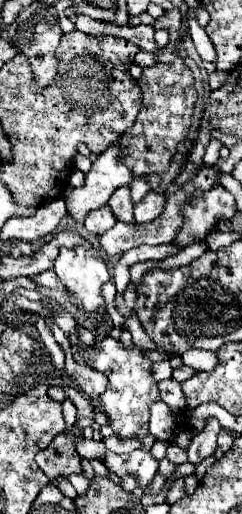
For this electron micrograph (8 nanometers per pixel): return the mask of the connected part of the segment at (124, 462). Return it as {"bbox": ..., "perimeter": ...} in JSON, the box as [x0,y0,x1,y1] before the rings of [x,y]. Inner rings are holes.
{"bbox":[104,450,158,488],"perimeter":[[[134,450],[130,454],[106,452],[104,464],[120,480],[124,476],[134,476],[138,480],[140,488],[150,484],[154,474],[156,474],[156,470],[158,470],[158,462],[150,456],[150,452],[144,452],[144,450]]]}

